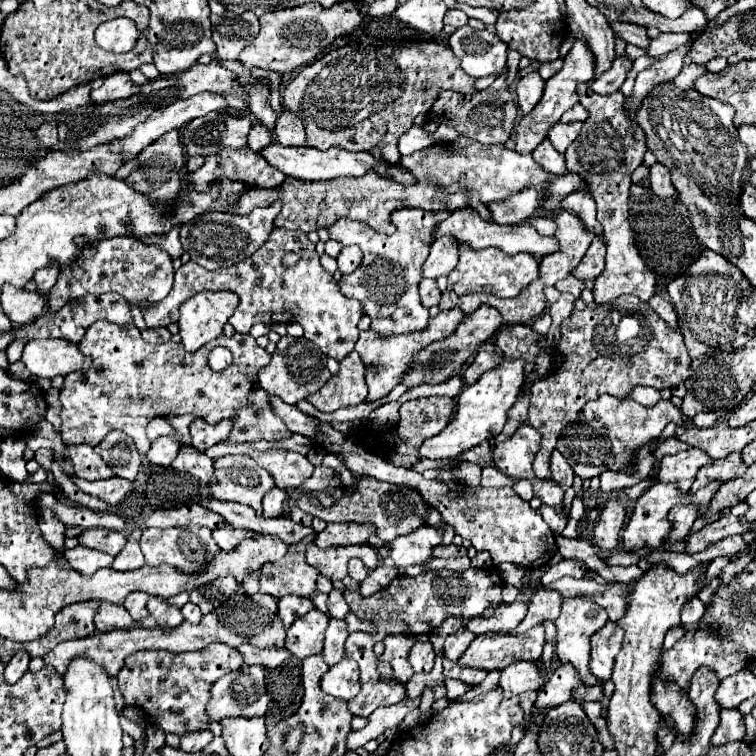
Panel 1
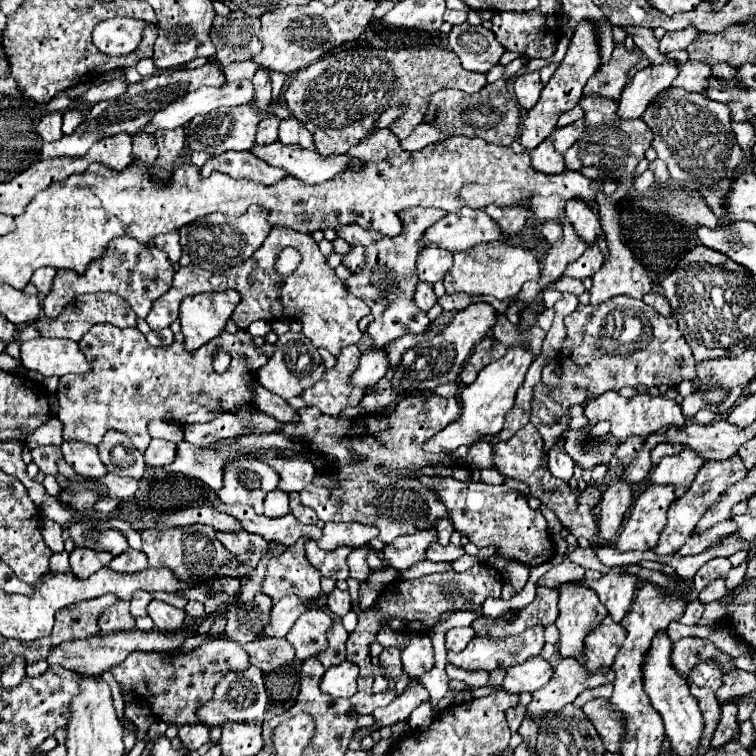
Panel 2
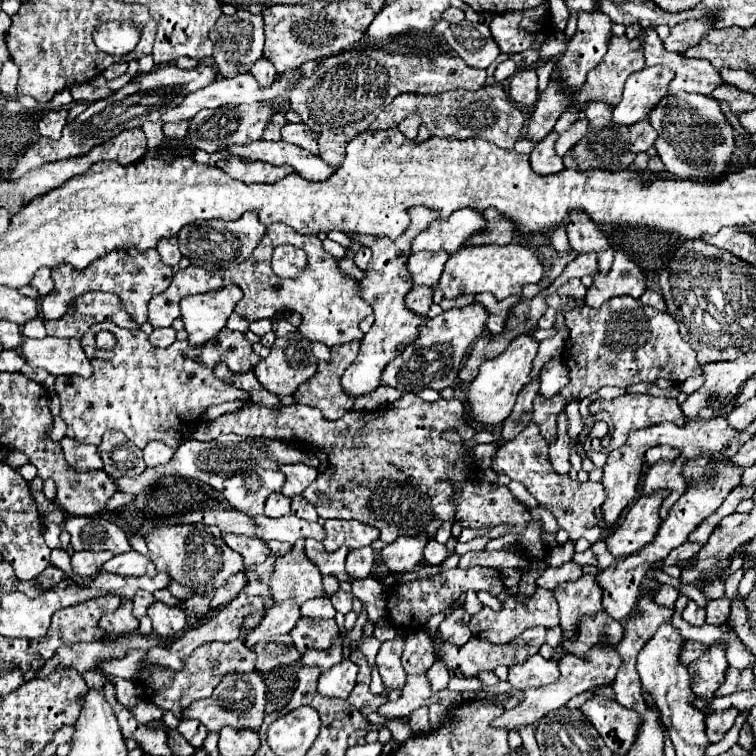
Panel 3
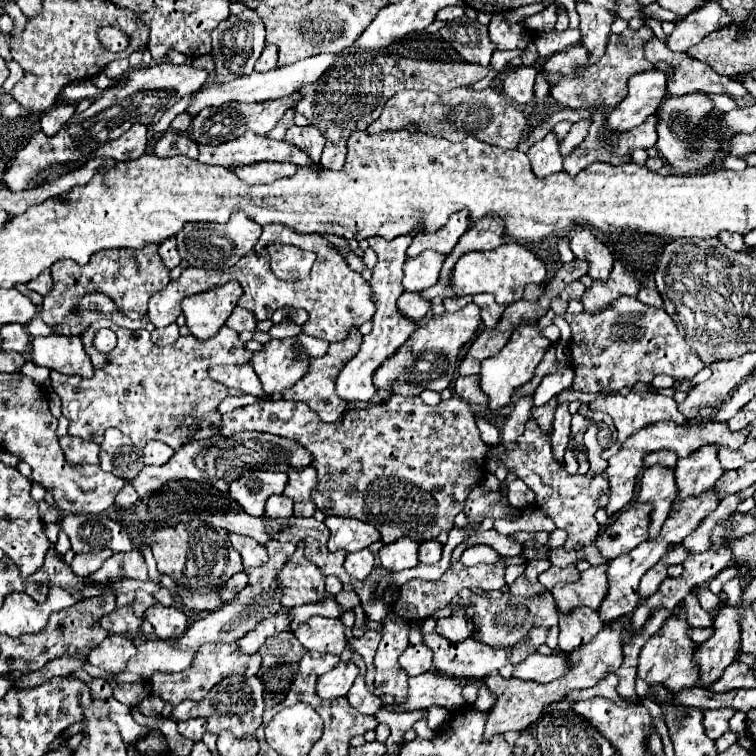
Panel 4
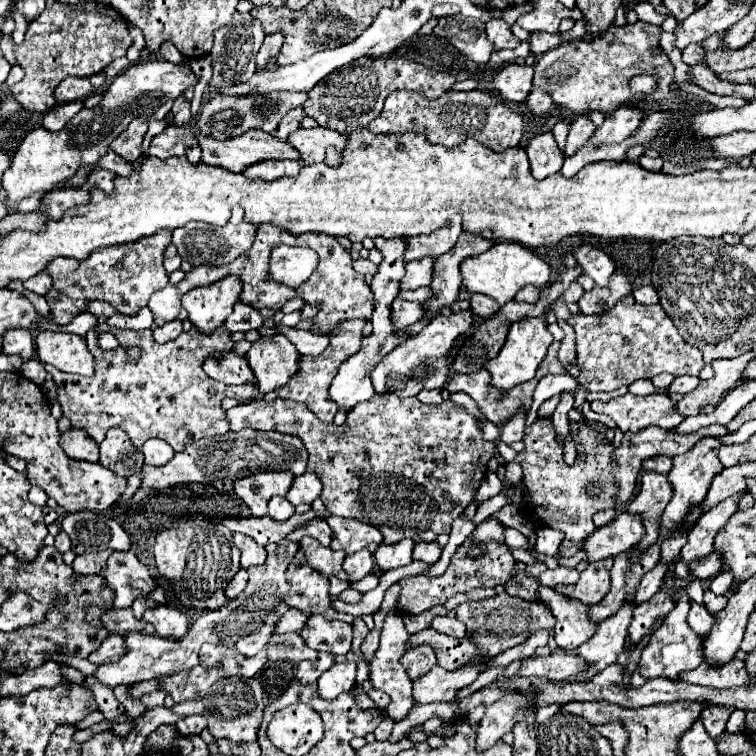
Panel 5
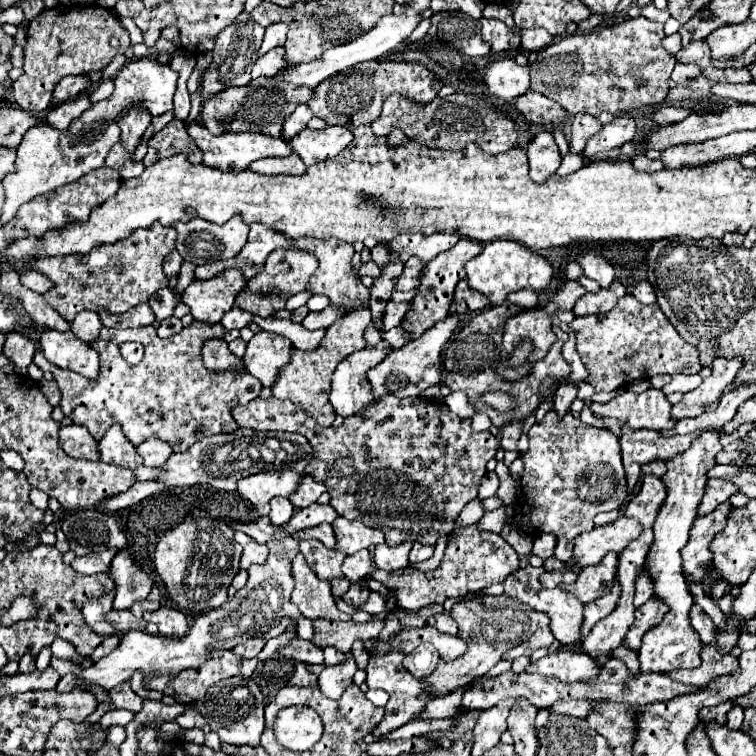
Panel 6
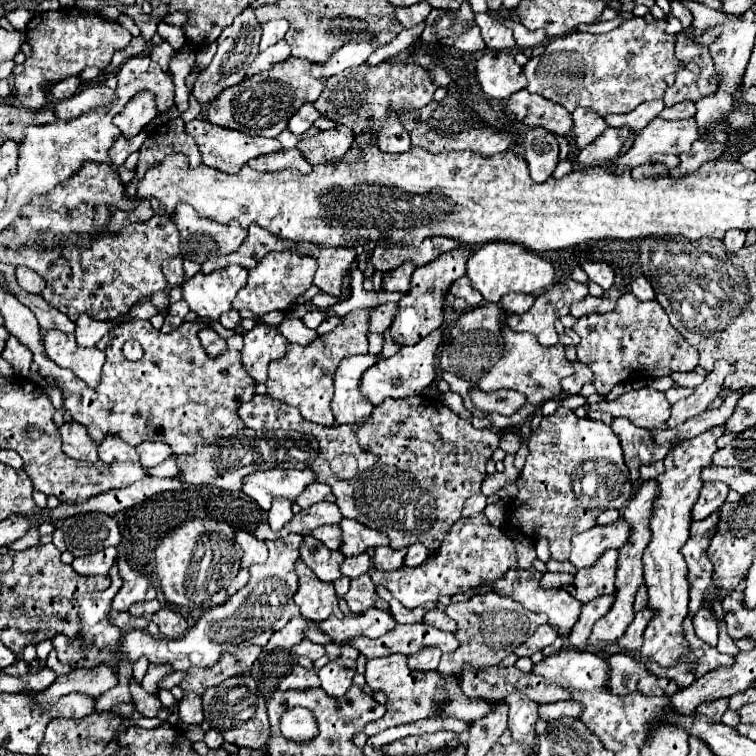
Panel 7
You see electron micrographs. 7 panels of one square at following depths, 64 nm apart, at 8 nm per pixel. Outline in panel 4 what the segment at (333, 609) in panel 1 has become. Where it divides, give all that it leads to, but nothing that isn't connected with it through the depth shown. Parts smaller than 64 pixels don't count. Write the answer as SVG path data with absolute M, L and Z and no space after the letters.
M346 590L338 592L338 594L334 596L334 600L336 600L344 610L352 610L356 604L360 604L360 600L358 600L356 592L346 592Z

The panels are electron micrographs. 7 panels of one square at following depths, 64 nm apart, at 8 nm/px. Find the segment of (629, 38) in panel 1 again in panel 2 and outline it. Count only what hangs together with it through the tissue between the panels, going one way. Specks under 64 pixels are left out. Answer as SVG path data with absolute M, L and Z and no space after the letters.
M626 26L624 28L626 34L630 34L634 38L634 44L646 54L646 58L652 60L652 64L660 64L666 60L664 54L658 54L658 48L656 48L656 38L652 34L650 28L640 28L640 26Z

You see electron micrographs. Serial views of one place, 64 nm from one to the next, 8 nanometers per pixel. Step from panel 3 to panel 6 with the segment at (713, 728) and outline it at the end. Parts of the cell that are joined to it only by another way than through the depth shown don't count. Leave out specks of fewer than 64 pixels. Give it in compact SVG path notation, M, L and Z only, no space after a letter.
M722 702L718 706L712 706L712 708L702 708L700 710L700 722L708 724L708 722L716 722L716 724L726 724L726 714L732 710L732 702Z

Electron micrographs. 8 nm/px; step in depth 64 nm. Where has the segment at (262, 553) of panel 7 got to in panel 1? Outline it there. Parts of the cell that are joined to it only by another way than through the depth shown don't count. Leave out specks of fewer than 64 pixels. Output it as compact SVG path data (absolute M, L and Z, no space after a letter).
M222 526L222 528L216 528L212 530L212 536L216 540L216 544L222 548L222 550L232 550L240 544L240 540L244 538L254 538L256 534L252 530L244 530L244 528L234 528L234 526Z

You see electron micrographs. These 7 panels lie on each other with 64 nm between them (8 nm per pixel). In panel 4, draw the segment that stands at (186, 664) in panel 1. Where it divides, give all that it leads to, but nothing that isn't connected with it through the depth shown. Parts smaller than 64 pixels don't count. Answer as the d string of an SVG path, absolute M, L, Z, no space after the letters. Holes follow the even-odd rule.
M108 636L98 648L90 654L90 664L100 666L108 672L124 672L126 662L136 654L136 646L130 638L124 636ZM236 642L230 644L204 644L198 648L192 666L184 672L156 672L150 678L152 694L162 698L164 702L170 702L172 706L180 704L182 700L188 700L196 690L210 690L214 688L222 678L230 674L248 674L254 676L260 670L260 654L244 654Z

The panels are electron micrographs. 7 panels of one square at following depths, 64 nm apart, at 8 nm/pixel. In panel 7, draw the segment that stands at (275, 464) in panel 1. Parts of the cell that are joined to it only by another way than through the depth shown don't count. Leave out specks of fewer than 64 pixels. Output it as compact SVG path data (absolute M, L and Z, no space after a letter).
M312 482L312 484L308 484L308 486L304 488L304 492L302 492L294 502L296 502L300 508L308 508L308 506L324 500L326 494L330 494L330 486L320 484L320 482Z

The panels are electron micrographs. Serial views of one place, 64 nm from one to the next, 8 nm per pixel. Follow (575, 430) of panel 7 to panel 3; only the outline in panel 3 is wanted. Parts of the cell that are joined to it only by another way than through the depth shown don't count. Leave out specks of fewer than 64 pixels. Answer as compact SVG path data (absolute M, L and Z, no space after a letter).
M530 422L514 440L504 442L496 454L494 454L494 470L500 474L510 476L512 480L526 486L526 490L538 500L538 504L546 510L550 510L560 528L570 534L570 540L586 538L588 542L596 542L600 538L600 526L594 516L594 510L602 506L604 502L604 486L602 482L584 482L572 480L570 476L560 476L552 470L552 464L548 462L548 444L540 436L538 426Z

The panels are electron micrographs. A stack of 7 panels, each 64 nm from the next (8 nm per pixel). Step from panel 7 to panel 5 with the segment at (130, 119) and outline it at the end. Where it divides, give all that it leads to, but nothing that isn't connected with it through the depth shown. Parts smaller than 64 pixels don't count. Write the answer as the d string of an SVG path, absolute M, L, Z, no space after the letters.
M144 118L132 120L130 126L124 130L124 134L120 134L110 144L110 150L128 162L138 160L142 156L142 140L146 136L146 130L148 130L148 120Z

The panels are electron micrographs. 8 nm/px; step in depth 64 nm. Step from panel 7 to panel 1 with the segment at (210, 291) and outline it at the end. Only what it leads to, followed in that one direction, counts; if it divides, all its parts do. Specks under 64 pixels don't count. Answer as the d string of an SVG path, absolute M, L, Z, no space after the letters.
M198 292L180 306L180 336L186 352L196 352L222 334L238 298L232 292Z

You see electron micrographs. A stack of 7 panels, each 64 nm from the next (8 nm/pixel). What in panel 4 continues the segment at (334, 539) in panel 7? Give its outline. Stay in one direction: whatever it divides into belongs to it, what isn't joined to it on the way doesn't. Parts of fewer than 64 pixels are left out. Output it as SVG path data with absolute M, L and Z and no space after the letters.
M284 518L284 520L266 520L266 532L270 538L282 540L282 542L294 542L298 544L306 536L318 540L320 544L328 542L328 528L324 522L318 522L316 518Z

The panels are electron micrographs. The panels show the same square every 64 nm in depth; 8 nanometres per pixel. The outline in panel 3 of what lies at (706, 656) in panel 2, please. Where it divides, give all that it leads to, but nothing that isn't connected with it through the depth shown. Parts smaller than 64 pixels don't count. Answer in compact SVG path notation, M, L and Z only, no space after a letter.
M684 640L682 650L680 650L680 662L682 662L684 666L688 666L690 662L698 660L698 658L700 658L700 656L702 656L706 650L708 650L708 646L704 646L704 644L700 644L700 642Z

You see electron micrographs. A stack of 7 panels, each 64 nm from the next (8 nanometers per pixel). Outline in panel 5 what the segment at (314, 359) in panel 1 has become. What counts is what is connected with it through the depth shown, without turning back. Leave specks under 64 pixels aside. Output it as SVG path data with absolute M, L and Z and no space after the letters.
M276 334L276 336L272 336L272 338L260 338L260 340L256 340L254 344L252 344L252 348L250 348L250 352L246 354L246 360L248 360L248 364L252 366L252 370L254 370L254 374L256 374L256 378L258 378L258 388L260 388L260 392L258 392L258 396L251 398L248 401L239 402L235 399L225 398L222 401L222 408L227 411L230 408L239 405L241 403L248 403L253 400L261 400L264 398L264 394L268 394L268 392L272 392L272 390L278 390L278 388L282 388L294 374L298 374L300 372L300 352L294 348L294 344L286 338L286 336L282 336L282 334Z

